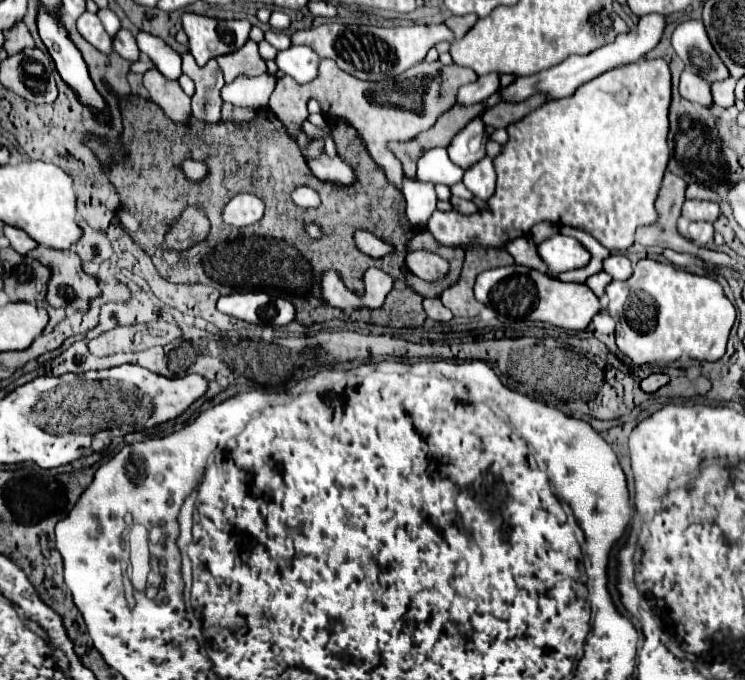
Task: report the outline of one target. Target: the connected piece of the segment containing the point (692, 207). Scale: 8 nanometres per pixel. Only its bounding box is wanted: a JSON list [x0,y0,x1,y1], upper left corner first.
[683,201,721,223]

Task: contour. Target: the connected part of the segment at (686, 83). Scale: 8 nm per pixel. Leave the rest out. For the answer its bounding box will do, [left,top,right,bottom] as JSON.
[679,71,713,107]

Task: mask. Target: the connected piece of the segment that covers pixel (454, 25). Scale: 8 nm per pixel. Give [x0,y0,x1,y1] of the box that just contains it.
[445,15,479,39]

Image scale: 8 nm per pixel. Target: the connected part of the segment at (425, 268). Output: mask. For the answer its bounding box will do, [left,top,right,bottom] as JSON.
[407,251,449,281]

